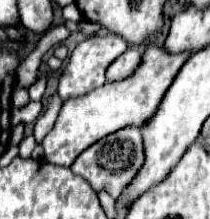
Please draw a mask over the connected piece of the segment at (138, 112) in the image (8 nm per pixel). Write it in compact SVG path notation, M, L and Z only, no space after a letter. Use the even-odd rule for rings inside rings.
M148 43L146 53L142 57L140 67L136 73L124 81L118 83L104 83L102 87L82 95L64 101L60 115L52 127L52 131L42 139L44 159L52 165L70 167L74 159L92 143L106 137L108 133L114 133L126 125L142 125L150 115L154 115L160 99L164 97L164 91L170 87L174 75L180 71L188 55L168 55L160 45Z

